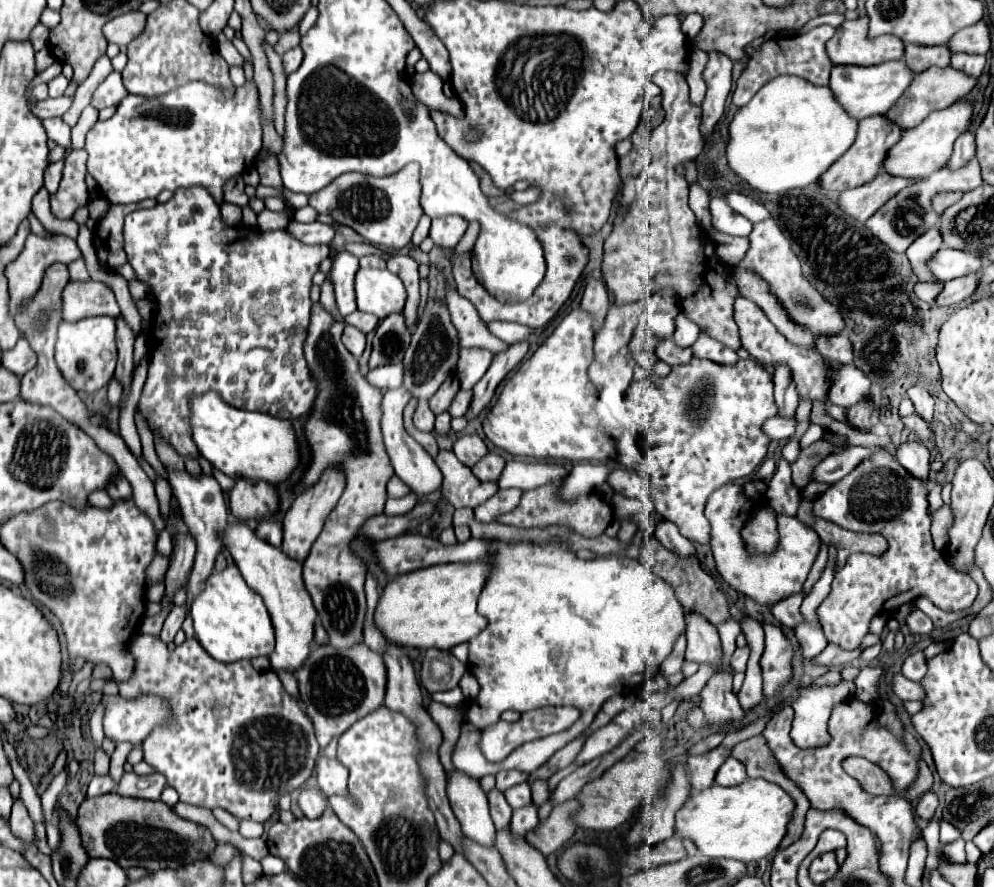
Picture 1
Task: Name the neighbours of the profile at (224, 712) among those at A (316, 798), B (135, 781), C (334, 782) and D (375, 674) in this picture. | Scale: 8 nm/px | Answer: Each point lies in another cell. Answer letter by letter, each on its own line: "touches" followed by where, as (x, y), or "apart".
A: touches (301, 785)
B: touches (163, 776)
C: touches (314, 763)
D: touches (311, 722)

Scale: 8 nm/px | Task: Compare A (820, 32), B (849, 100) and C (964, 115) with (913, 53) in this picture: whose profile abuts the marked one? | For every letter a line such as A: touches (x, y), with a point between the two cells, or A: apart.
A: apart
B: touches (909, 65)
C: apart

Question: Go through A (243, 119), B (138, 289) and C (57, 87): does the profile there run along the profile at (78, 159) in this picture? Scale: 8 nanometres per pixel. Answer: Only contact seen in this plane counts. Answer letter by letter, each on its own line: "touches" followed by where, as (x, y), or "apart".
A: touches (86, 159)
B: apart
C: apart

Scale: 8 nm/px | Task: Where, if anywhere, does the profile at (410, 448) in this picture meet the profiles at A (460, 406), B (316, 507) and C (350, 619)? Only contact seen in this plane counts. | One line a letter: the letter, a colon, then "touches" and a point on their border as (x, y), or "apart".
A: apart
B: apart
C: touches (382, 436)

